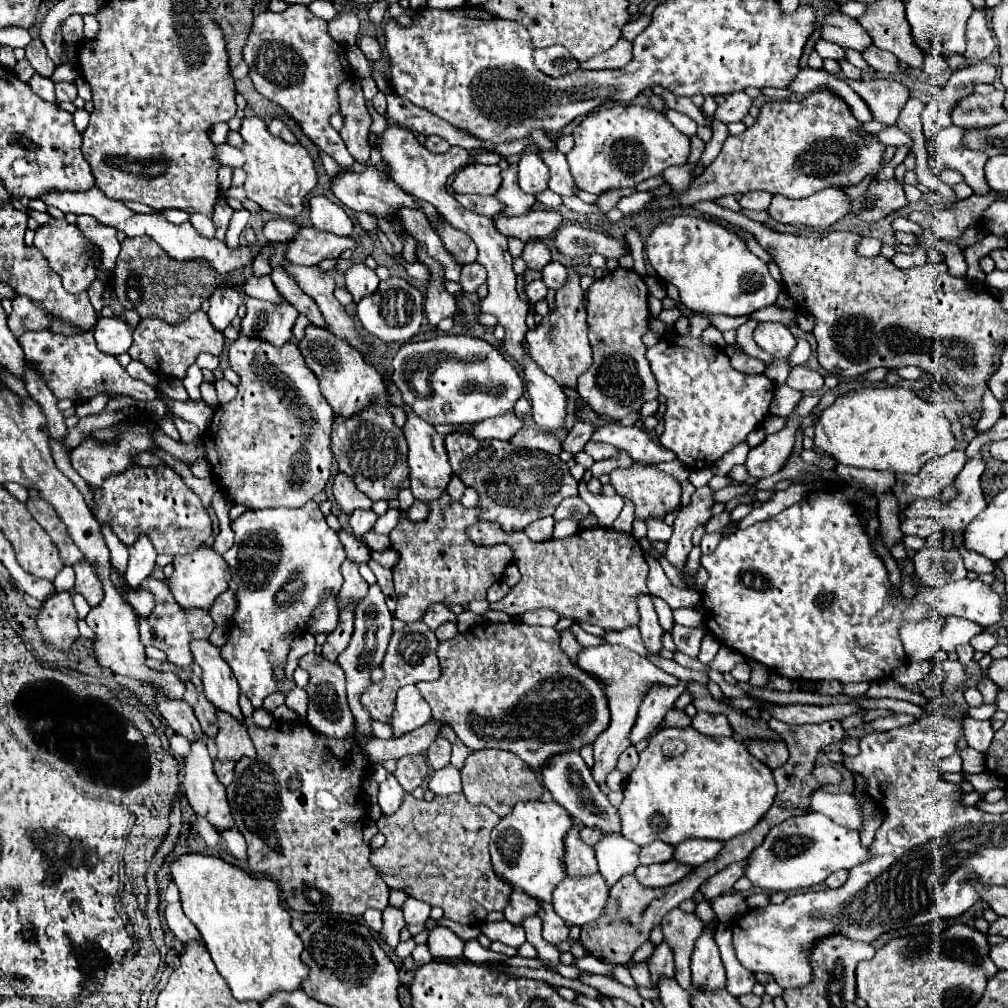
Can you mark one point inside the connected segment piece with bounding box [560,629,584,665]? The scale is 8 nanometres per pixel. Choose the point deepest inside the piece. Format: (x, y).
(569, 643)

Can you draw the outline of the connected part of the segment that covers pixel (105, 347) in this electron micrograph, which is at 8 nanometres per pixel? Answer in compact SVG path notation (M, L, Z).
M100 317L94 327L94 337L100 351L108 355L126 353L132 345L132 331L126 321L118 317Z

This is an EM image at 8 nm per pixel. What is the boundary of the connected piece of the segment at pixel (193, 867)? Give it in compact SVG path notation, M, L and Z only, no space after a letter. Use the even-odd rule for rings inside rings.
M182 853L170 863L170 871L180 891L182 909L186 911L188 919L198 927L212 955L212 961L216 963L218 973L228 983L234 999L254 999L260 1003L276 989L290 991L300 987L302 979L306 979L308 975L308 967L300 961L300 953L304 947L298 933L290 927L290 913L282 907L278 887L272 879L250 875L220 857L200 853Z

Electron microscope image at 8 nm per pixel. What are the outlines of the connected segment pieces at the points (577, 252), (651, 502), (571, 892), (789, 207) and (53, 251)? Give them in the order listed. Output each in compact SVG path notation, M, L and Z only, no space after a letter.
M566 223L558 229L556 247L570 257L580 257L584 253L586 255L600 253L604 257L618 259L630 253L628 243L616 241L612 237L606 237L604 233L590 231L590 229L584 229L582 225L572 225L572 223Z
M632 465L628 469L618 469L618 471L610 473L610 483L620 497L628 497L634 501L636 517L640 517L640 519L664 517L672 507L680 505L680 483L674 477L670 477L650 465Z
M600 873L582 879L566 877L554 891L554 911L572 925L584 925L602 915L606 899L608 887Z
M836 187L822 189L806 199L788 199L782 195L774 195L768 213L774 221L780 223L830 227L840 217L850 213L850 199L842 189Z
M50 219L50 223L40 225L34 235L34 247L44 255L50 269L62 277L62 285L68 293L88 291L90 283L96 279L96 263L100 259L98 247L80 233L78 225L70 225L64 219Z

